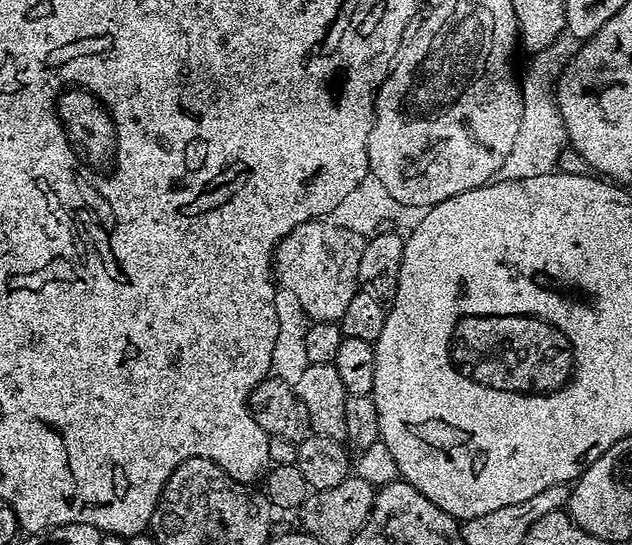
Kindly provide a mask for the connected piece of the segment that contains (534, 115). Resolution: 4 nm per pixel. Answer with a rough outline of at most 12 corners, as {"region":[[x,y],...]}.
{"region":[[580,42],[533,53],[523,114],[497,179],[557,169],[567,141],[556,83]]}

